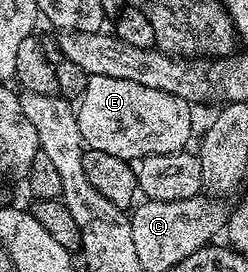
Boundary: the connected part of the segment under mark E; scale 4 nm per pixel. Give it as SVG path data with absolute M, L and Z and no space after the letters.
M90 75L87 87L77 102L79 127L84 143L92 150L109 152L109 156L117 156L128 160L138 160L150 154L168 154L184 149L191 138L192 107L184 98L173 96L157 88L147 88L145 84L137 84L137 80L119 80L117 76Z

